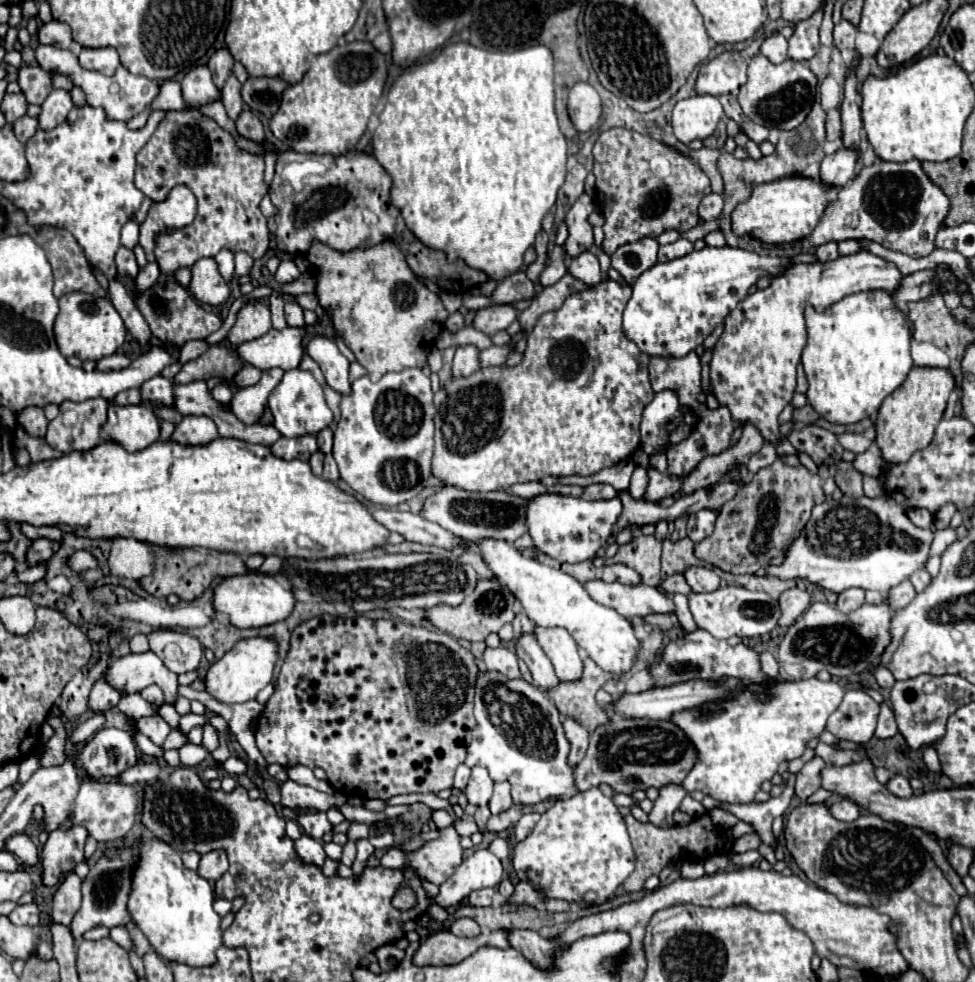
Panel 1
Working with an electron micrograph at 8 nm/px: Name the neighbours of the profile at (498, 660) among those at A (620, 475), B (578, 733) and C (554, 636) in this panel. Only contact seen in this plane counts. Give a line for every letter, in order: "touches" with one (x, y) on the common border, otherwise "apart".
A: apart
B: apart
C: apart

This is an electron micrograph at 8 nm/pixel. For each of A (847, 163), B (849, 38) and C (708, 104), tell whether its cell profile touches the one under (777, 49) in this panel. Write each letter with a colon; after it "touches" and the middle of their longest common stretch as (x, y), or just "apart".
A: apart
B: apart
C: apart

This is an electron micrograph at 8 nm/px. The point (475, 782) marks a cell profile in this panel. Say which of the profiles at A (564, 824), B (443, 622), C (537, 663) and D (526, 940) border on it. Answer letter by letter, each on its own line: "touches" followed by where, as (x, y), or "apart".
A: apart
B: apart
C: apart
D: apart

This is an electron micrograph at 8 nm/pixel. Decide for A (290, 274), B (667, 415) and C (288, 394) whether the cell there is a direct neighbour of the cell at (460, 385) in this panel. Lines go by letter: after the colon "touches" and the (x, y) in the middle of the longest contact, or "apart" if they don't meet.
A: apart
B: touches (640, 419)
C: apart

